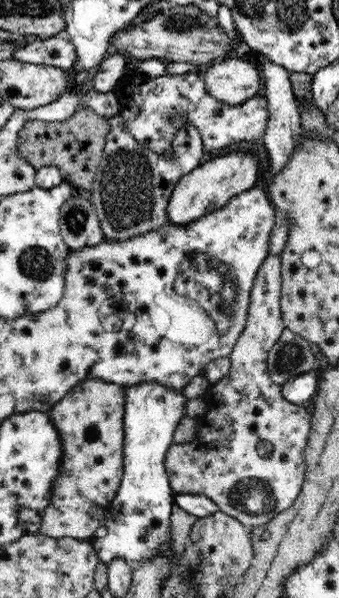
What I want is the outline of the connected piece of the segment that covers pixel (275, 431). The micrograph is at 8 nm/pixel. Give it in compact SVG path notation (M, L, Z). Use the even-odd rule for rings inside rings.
M269 254L254 277L248 299L247 323L230 353L230 371L214 384L207 384L207 411L197 420L195 437L187 443L171 444L164 462L174 494L207 496L218 505L218 509L240 521L247 529L264 527L278 513L289 509L305 481L303 454L310 433L311 410L308 405L295 405L283 398L282 386L276 384L268 372L269 350L286 328L280 310L280 257L281 254Z

